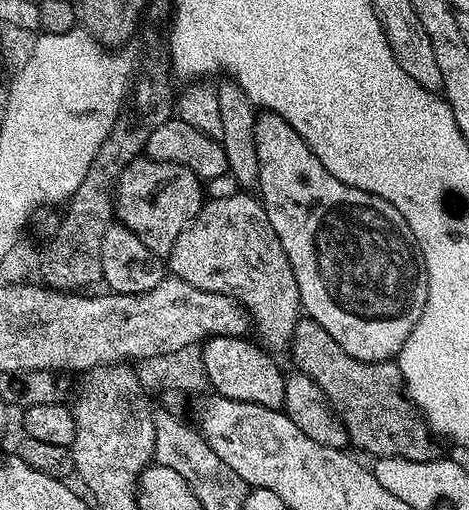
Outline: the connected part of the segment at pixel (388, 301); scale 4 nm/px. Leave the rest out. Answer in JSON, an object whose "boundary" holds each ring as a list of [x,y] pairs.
{"boundary":[[[263,112],[256,115],[255,132],[257,166],[259,167],[257,196],[267,212],[269,222],[281,242],[285,254],[289,258],[293,278],[297,278],[297,290],[299,291],[302,311],[310,319],[317,321],[321,326],[325,326],[325,330],[329,330],[329,334],[333,334],[333,342],[337,342],[337,346],[341,346],[341,350],[345,350],[345,354],[365,362],[394,361],[398,357],[401,346],[405,346],[405,338],[409,338],[409,334],[413,334],[413,326],[417,326],[427,301],[427,273],[423,270],[415,241],[411,239],[411,231],[405,222],[405,218],[401,218],[399,211],[389,202],[385,202],[385,198],[377,198],[377,194],[357,190],[357,186],[349,186],[345,182],[341,182],[341,178],[333,178],[333,174],[329,174],[329,170],[325,170],[325,166],[321,166],[321,160],[317,158],[317,154],[313,154],[313,150],[304,142],[301,134],[297,134],[277,113]]]}

